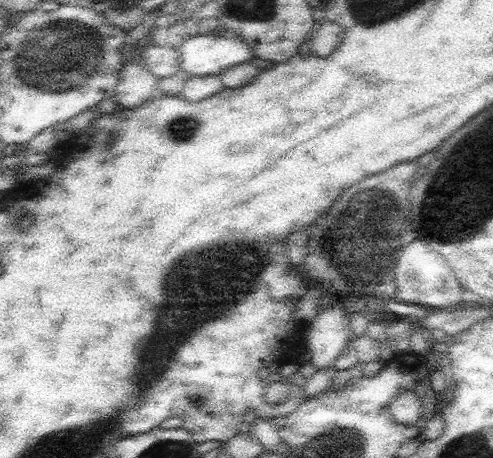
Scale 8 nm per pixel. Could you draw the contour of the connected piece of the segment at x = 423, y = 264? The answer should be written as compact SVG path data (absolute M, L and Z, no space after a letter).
M413 240L409 246L405 246L393 270L395 270L393 278L397 284L393 302L401 302L399 306L435 306L435 308L463 306L463 296L461 296L463 292L455 272L451 272L445 258L435 250L431 250L425 242Z

